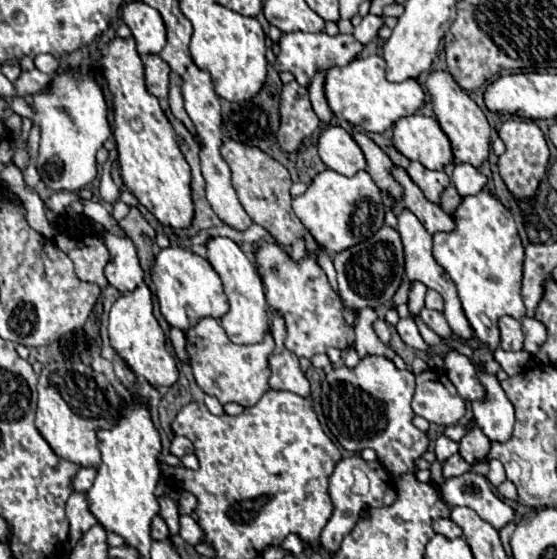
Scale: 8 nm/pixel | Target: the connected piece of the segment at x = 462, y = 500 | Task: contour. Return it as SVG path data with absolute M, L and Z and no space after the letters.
M464 473L460 477L452 477L444 481L440 491L450 507L470 507L498 531L514 521L516 511L488 489L488 479L484 475Z

